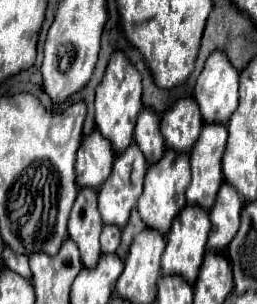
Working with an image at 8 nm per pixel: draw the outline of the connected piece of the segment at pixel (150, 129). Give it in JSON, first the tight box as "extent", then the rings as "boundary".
{"extent":[133,108,165,164],"boundary":[[[149,108],[141,110],[141,116],[137,116],[133,138],[149,164],[155,164],[163,156],[165,140],[159,132],[159,116],[153,110]]]}

